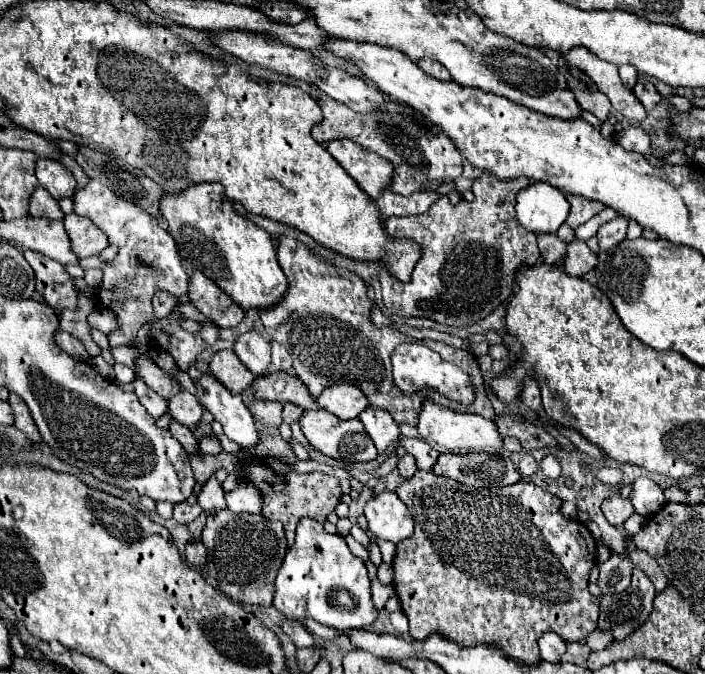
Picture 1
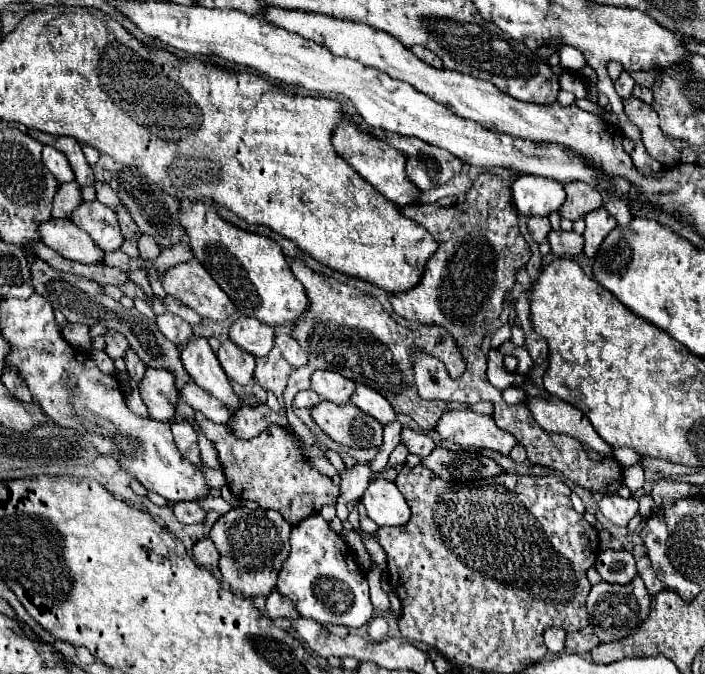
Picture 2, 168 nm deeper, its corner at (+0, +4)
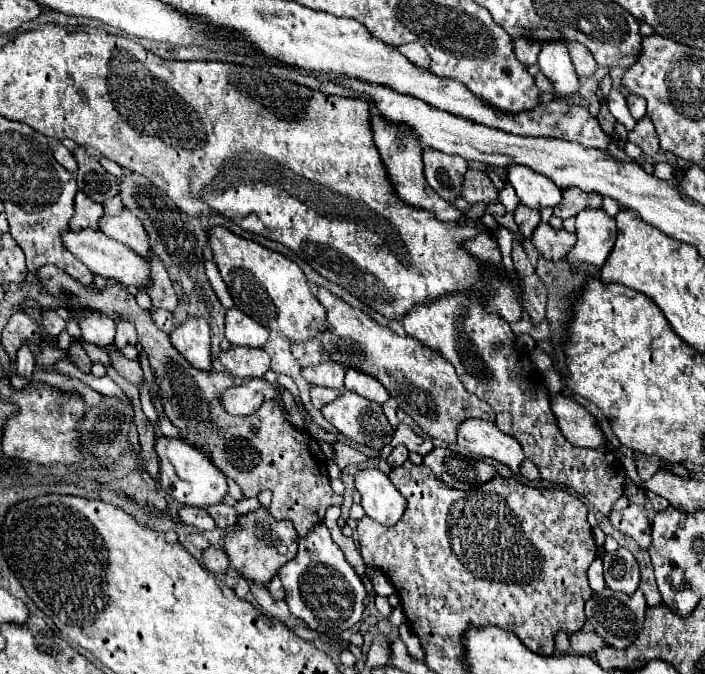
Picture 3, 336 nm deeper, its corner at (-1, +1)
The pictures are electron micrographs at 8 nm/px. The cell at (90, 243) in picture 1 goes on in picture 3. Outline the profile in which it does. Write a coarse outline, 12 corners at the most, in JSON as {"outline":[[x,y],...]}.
{"outline":[[130,210],[102,216],[102,234],[148,258],[146,232]]}

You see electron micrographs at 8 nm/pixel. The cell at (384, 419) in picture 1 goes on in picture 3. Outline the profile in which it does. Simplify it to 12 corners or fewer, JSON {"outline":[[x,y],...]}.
{"outline":[[346,372],[346,388],[376,404],[390,394],[364,372]]}

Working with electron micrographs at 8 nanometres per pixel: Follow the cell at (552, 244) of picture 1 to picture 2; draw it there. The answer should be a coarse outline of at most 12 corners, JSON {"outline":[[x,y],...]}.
{"outline":[[529,217],[529,229],[533,241],[547,241],[551,231],[547,217]]}

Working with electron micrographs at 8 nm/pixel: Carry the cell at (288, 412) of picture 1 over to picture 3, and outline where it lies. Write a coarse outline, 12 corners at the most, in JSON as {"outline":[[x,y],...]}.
{"outline":[[310,388],[310,400],[316,408],[326,406],[340,394],[330,388]]}

